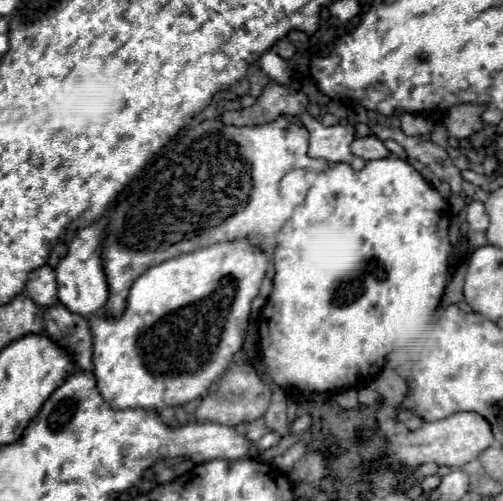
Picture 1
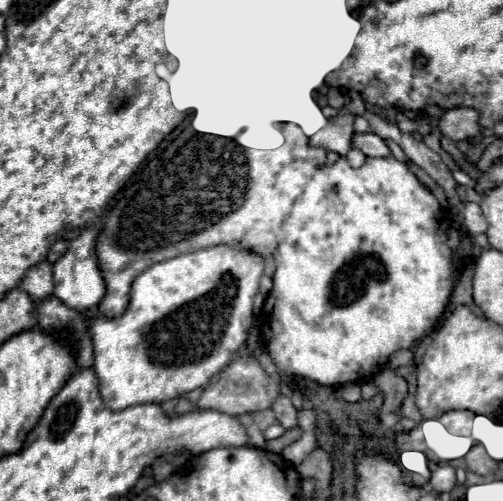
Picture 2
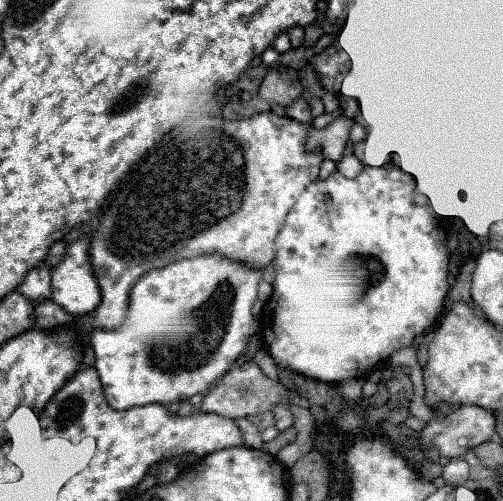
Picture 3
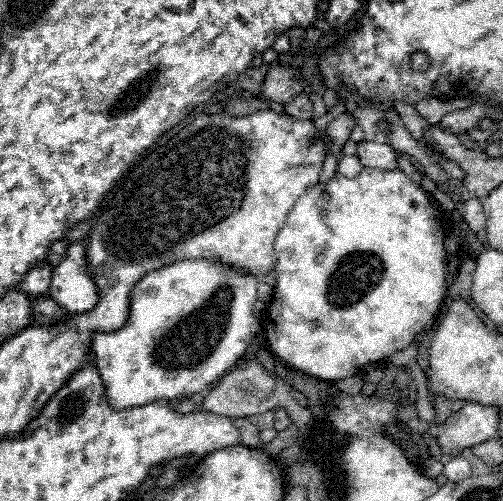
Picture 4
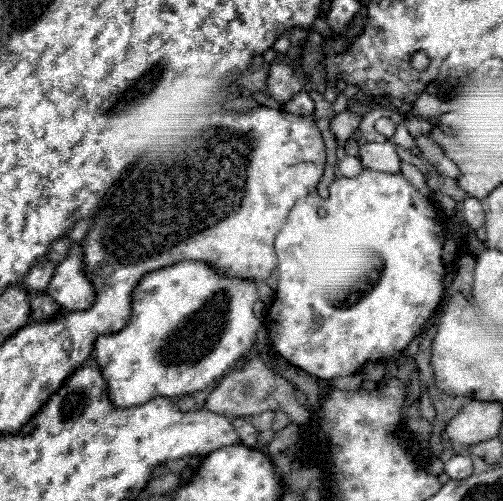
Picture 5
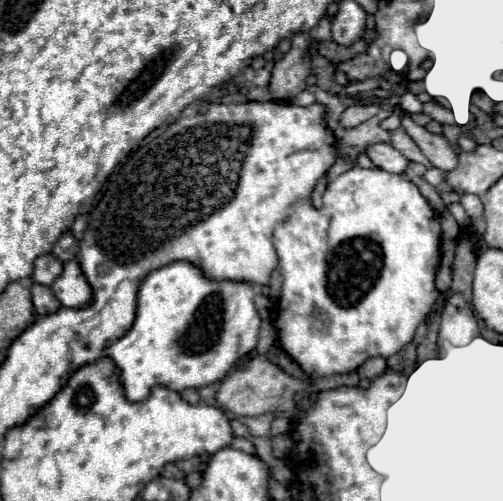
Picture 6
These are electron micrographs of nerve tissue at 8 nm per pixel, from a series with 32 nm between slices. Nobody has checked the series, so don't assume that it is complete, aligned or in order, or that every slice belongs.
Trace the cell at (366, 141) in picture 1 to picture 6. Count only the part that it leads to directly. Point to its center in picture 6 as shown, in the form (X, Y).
(385, 157)

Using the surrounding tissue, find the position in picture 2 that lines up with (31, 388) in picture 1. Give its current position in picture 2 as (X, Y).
(29, 395)

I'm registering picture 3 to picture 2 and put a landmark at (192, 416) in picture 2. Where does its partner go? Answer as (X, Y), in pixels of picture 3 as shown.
(194, 420)

